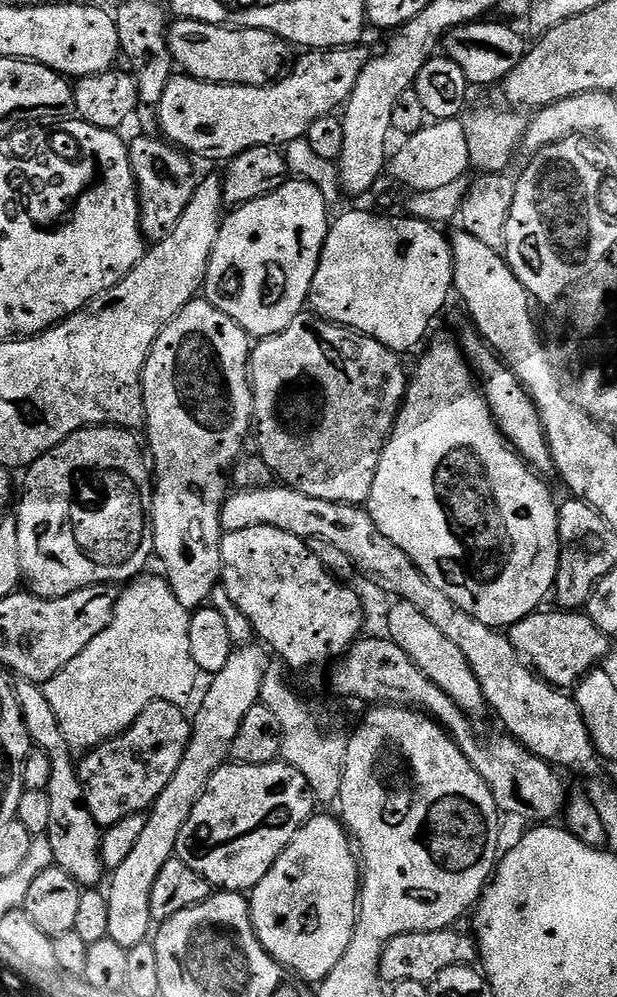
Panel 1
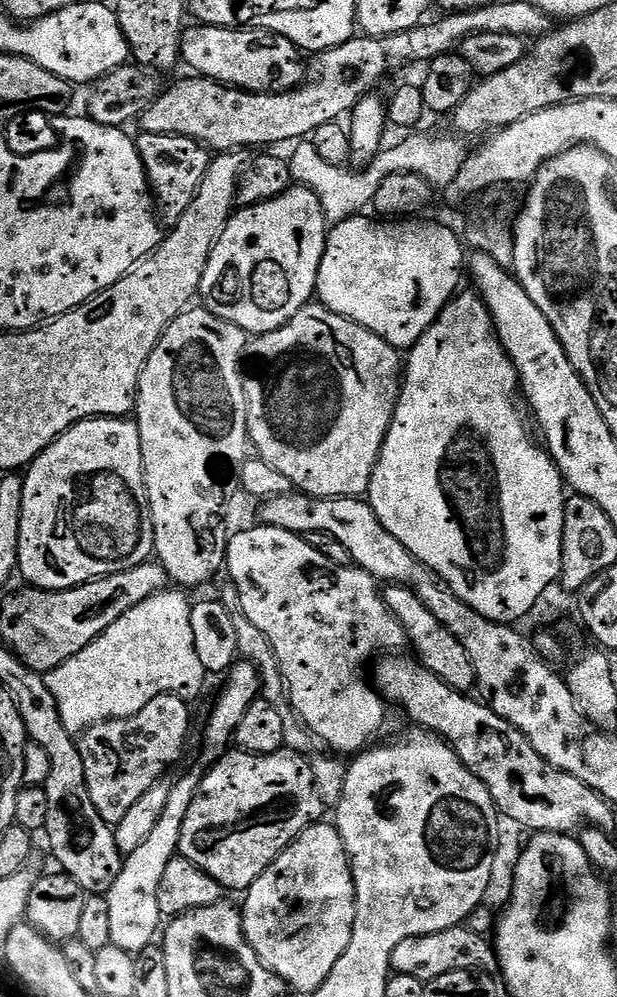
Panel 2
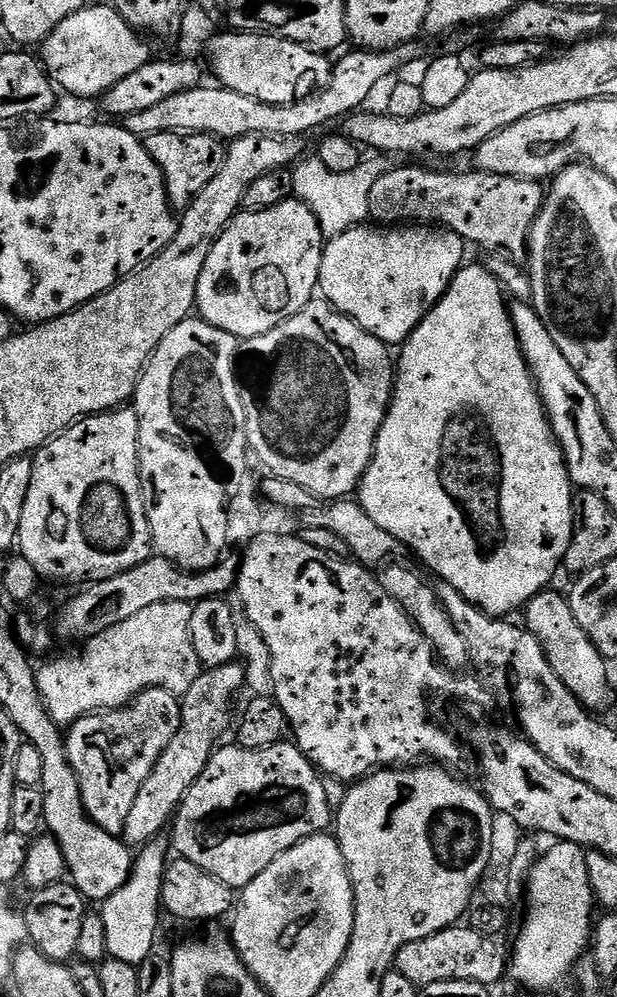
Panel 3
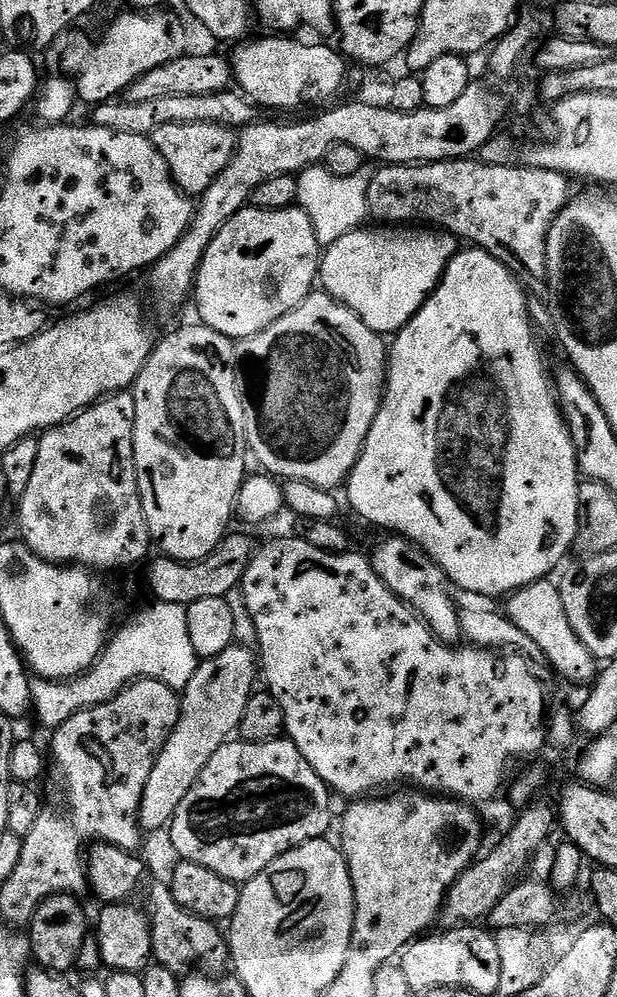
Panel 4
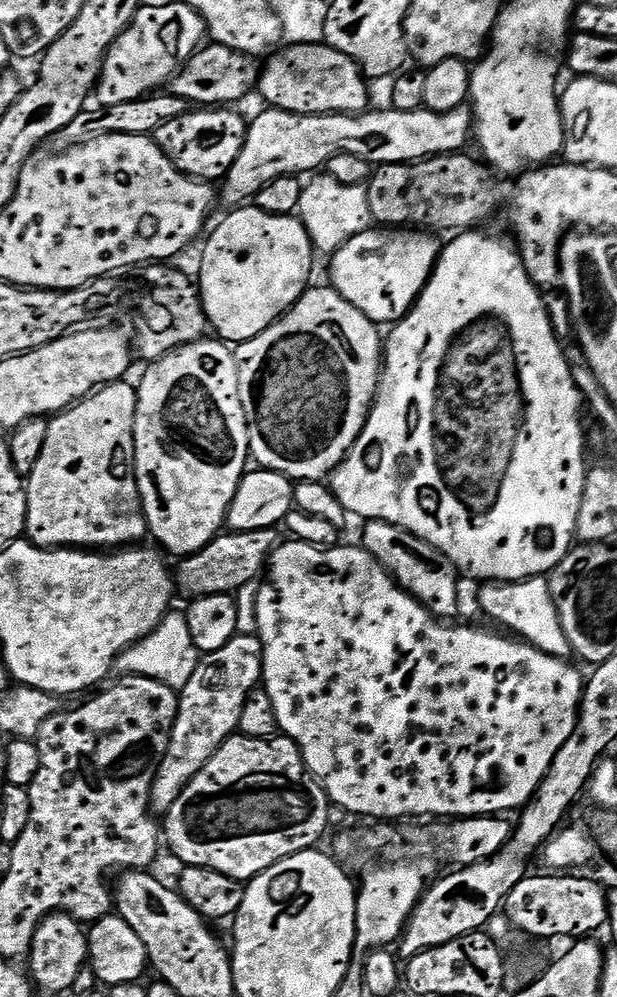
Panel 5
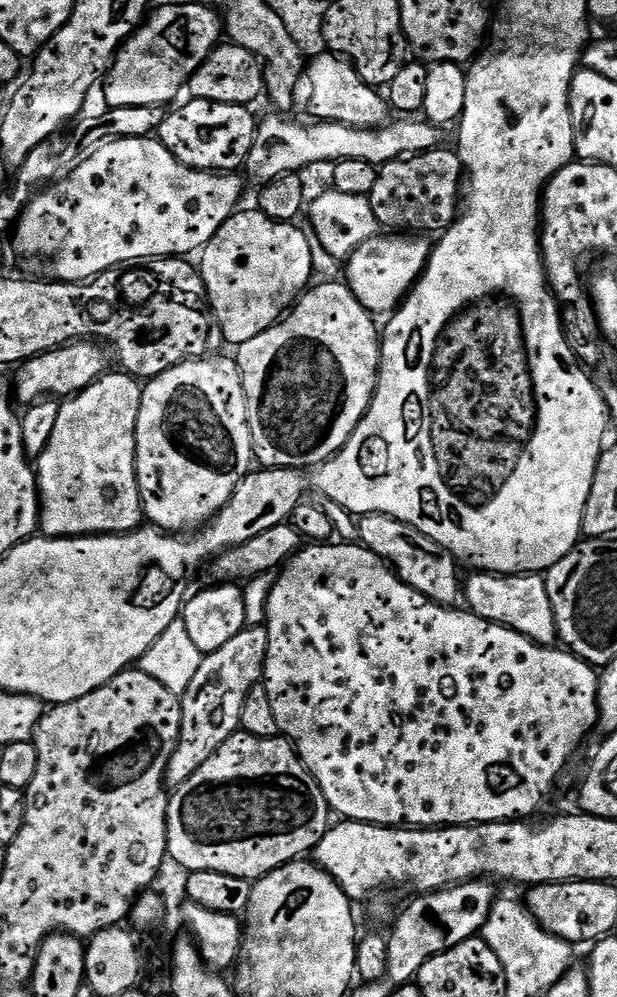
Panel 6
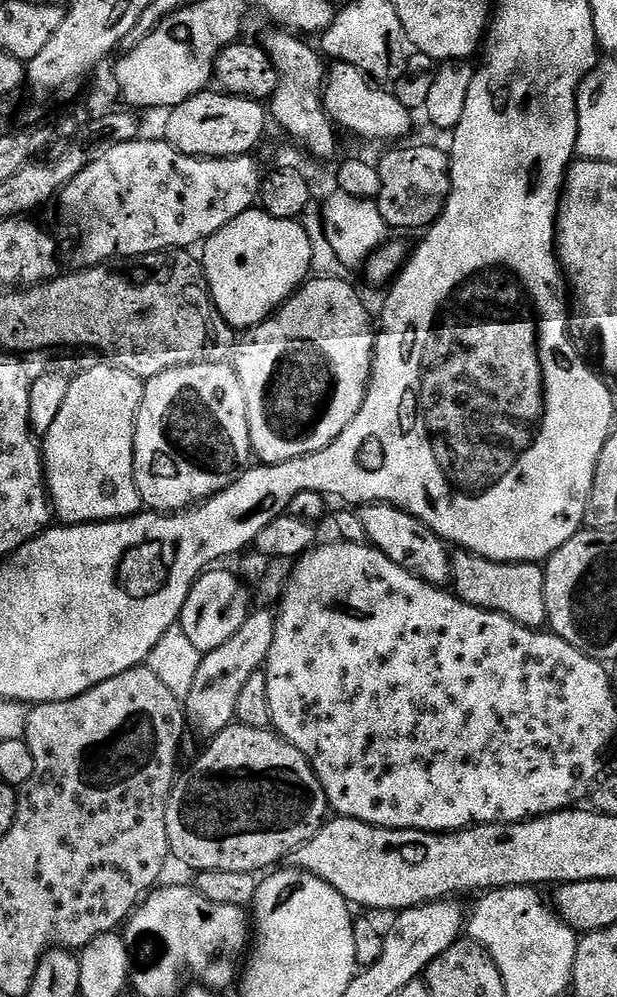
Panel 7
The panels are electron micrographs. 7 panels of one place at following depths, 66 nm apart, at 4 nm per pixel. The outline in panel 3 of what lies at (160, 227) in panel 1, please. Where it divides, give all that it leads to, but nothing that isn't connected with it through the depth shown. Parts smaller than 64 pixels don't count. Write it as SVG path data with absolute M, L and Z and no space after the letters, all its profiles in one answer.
M163 132L143 137L144 148L154 158L154 162L162 170L162 178L168 194L168 203L173 209L189 208L206 190L210 178L222 170L222 162L226 151L225 141L205 132Z

